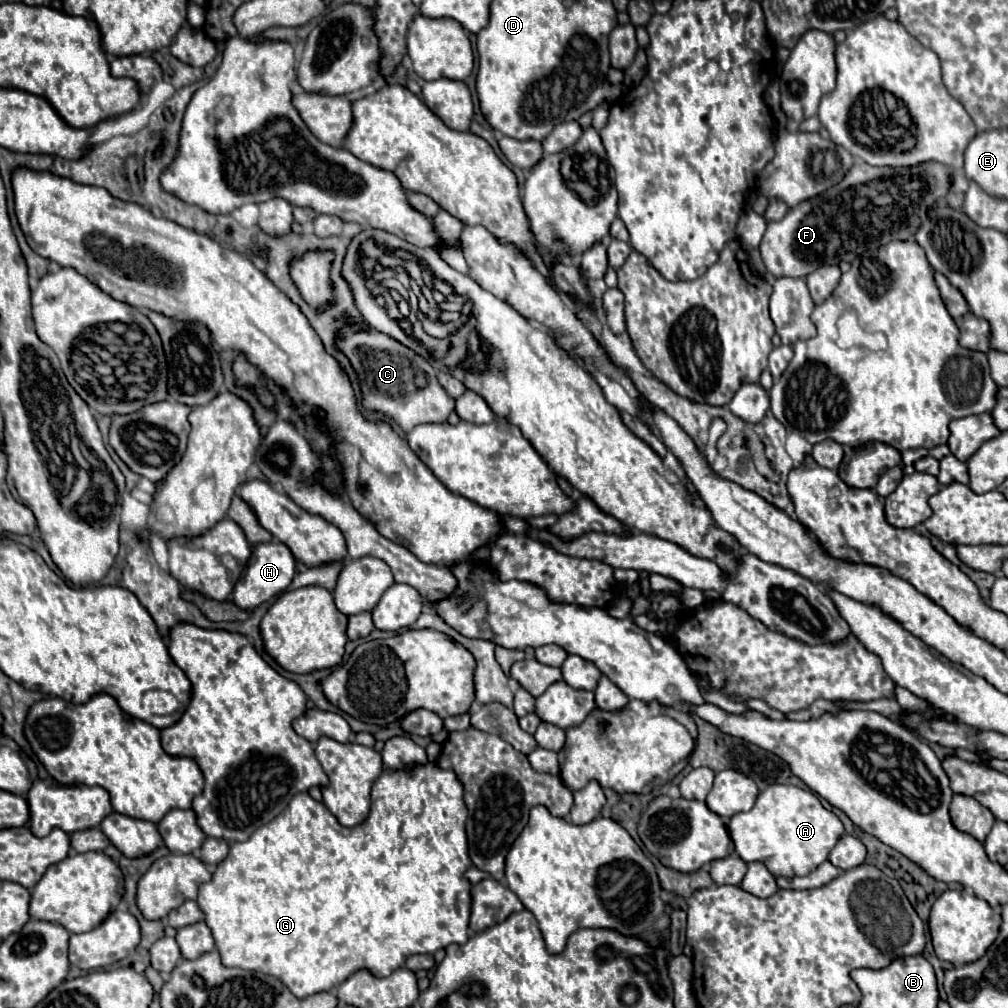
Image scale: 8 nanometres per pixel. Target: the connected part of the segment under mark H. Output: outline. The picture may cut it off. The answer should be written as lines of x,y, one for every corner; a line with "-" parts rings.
271,541
271,543
261,543
253,549
253,555
249,559
247,569
243,571
239,583
235,585
235,605
239,609
255,609
257,605
269,601
271,597
275,597
277,593
285,591
291,583
291,579
295,577
295,557
289,551
287,545
283,545
281,541

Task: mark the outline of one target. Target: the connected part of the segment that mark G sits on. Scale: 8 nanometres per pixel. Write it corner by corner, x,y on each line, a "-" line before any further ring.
435,763
419,765
411,773
409,771
389,771
385,769
383,775
373,785
371,795
371,813
369,817
357,827
343,827
339,821
327,811
327,807
309,793
297,793
287,809
277,815
271,823
259,827
247,841
233,843
229,847
229,855
217,865
215,877
211,883
199,885
199,899
197,905
205,913
205,923
211,929
215,939
215,947
221,955
221,963
225,967
249,969
259,971
283,981
283,985
297,997
305,999
315,993
333,991
339,987
347,977
365,969
375,977
387,977
395,969
405,965
405,959
417,953
435,953
451,943
465,943
469,939
469,913
471,913
471,883
465,877
467,867
471,867
471,859
467,855
467,835
465,835
465,821
467,821
467,807
463,803
463,787
459,787
459,779
455,779
453,771
439,771

